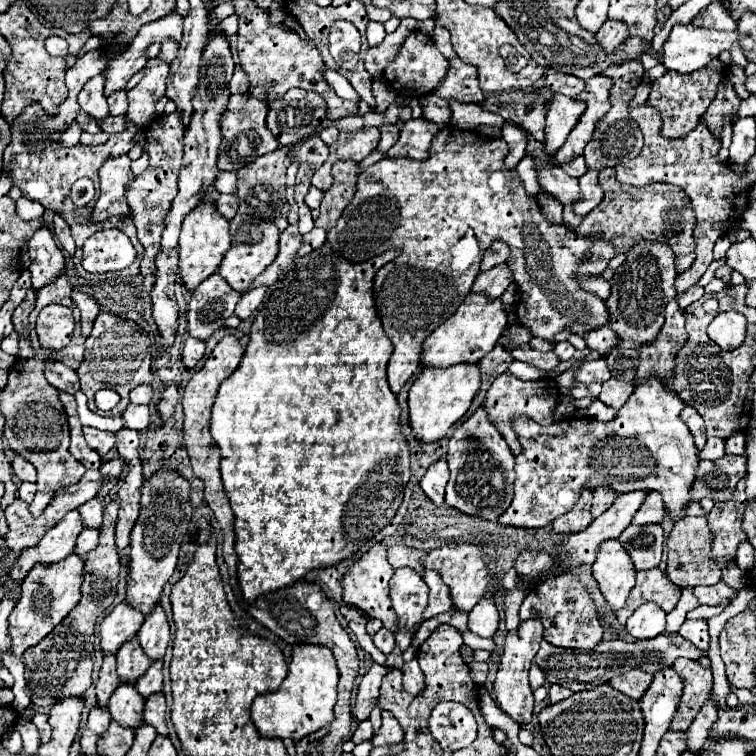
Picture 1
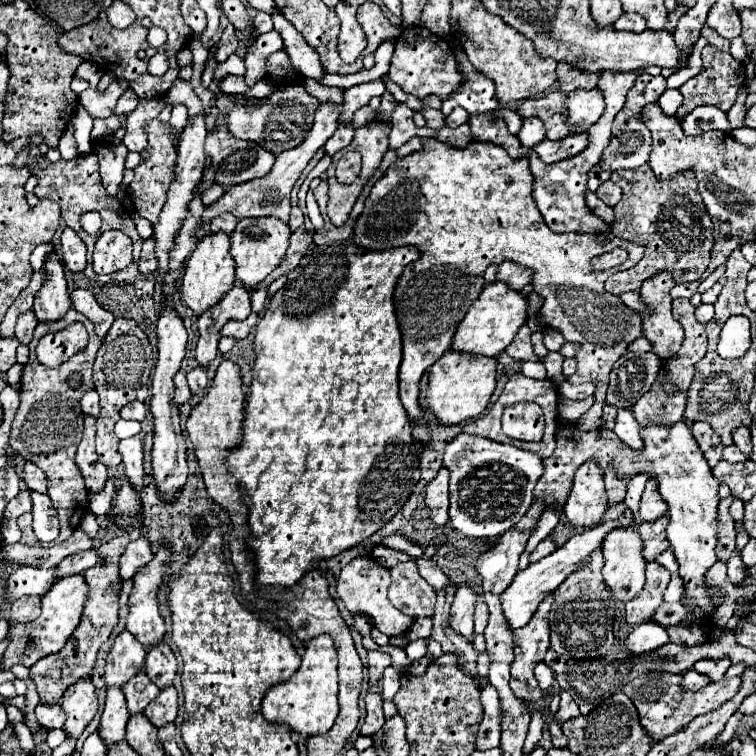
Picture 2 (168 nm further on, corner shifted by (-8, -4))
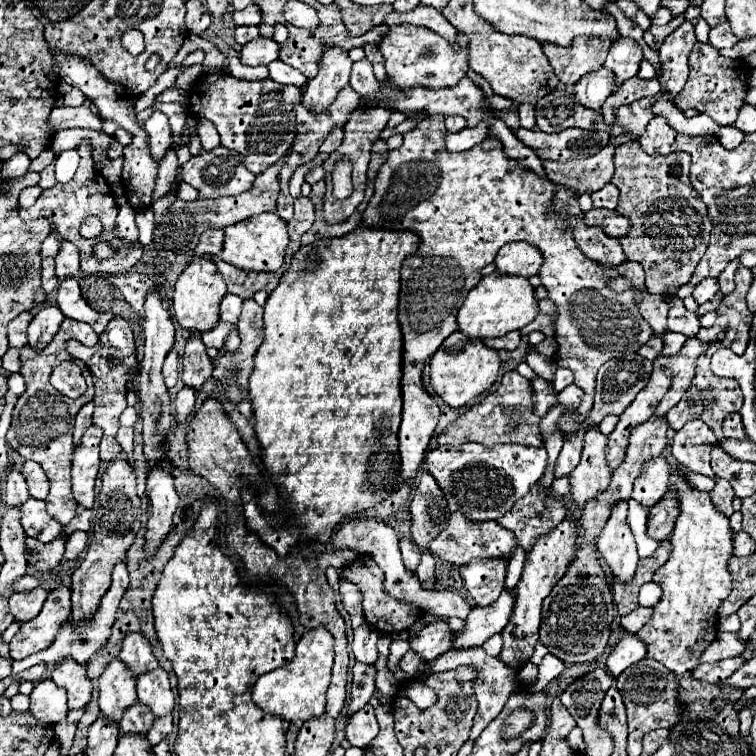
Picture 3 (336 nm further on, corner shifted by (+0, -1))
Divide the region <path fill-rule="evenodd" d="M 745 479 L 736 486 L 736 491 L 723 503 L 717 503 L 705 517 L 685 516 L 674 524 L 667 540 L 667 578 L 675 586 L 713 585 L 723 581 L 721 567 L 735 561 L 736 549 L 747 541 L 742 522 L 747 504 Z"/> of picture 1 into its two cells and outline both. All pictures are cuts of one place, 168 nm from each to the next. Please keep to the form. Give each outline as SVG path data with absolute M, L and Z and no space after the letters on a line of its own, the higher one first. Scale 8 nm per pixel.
M745 479L736 486L736 491L723 503L717 503L706 515L709 529L713 533L710 557L723 567L731 560L735 561L736 549L741 542L747 541L742 530L742 522L747 504Z
M685 516L674 524L667 540L667 578L675 586L683 589L686 586L713 585L723 581L721 566L710 557L713 533L709 529L707 517Z

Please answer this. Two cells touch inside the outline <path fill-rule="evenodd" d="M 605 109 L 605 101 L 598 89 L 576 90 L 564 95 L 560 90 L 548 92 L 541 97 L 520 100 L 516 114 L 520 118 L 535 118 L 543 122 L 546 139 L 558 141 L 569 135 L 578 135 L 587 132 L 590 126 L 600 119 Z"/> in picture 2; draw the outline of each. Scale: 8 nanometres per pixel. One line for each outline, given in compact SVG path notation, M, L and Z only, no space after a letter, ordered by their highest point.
M598 89L576 90L567 94L565 117L567 117L567 126L573 129L572 135L587 132L590 126L600 119L604 109L604 97Z
M560 90L548 92L541 97L527 98L520 100L516 114L520 118L535 118L543 122L546 139L558 141L566 136L572 135L572 127L567 126L567 117L565 117L565 99Z

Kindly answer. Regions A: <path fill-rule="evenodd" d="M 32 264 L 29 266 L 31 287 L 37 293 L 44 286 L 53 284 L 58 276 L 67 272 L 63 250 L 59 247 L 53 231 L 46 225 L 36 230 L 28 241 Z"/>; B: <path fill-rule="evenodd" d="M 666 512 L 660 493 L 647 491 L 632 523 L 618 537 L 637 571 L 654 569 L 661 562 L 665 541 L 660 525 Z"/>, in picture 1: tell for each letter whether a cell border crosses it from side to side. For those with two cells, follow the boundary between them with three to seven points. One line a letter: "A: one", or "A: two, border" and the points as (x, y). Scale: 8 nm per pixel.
A: one
B: two, border (632, 523), (646, 524), (660, 524)

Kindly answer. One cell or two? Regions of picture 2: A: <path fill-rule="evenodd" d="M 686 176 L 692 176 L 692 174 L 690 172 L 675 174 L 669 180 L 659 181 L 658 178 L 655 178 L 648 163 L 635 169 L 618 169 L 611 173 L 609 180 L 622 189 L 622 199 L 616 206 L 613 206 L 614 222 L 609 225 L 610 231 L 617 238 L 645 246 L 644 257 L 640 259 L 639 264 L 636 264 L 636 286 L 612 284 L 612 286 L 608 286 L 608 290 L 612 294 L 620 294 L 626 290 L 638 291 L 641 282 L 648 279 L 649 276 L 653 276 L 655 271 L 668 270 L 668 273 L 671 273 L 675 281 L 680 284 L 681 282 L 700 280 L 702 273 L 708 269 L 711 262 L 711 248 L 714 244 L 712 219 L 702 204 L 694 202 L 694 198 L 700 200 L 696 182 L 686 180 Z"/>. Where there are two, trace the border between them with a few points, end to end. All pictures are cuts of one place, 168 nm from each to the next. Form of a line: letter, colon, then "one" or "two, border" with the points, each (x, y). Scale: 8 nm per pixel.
A: one

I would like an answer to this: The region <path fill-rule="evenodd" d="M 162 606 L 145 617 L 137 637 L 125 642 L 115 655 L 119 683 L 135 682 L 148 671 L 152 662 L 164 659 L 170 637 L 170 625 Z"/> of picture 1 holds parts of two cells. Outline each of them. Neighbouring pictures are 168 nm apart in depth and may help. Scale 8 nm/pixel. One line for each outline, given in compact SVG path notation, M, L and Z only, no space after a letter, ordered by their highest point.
M156 606L151 614L145 617L144 623L137 632L140 647L151 662L164 659L170 637L170 625L162 606Z
M138 637L125 642L120 651L116 653L115 658L117 660L116 671L119 676L119 683L135 684L152 665L152 662L140 647Z

